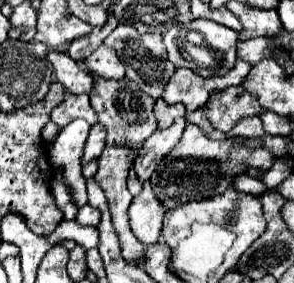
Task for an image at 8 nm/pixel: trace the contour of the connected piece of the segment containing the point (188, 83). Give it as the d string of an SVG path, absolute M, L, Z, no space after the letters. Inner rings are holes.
M237 61L235 67L229 73L208 78L195 75L191 69L177 69L171 83L167 85L163 99L167 103L183 103L187 111L197 111L207 103L207 97L211 91L223 89L223 87L240 86L243 83L243 75L251 71L251 65L245 61Z

